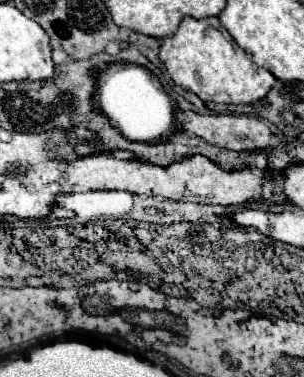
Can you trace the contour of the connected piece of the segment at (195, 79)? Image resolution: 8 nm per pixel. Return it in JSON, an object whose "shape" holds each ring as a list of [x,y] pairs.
{"shape":[[[184,17],[176,35],[162,39],[160,59],[166,65],[172,81],[182,89],[196,93],[204,103],[214,101],[224,105],[248,105],[264,99],[276,83],[276,77],[270,71],[258,69],[254,61],[236,45],[230,33],[220,25],[218,17]]]}

